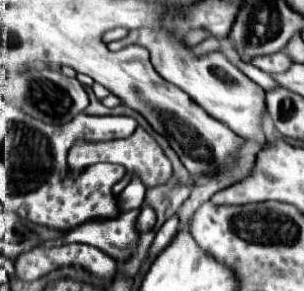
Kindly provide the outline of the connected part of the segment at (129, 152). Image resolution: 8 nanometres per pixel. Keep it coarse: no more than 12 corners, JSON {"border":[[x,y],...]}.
{"border":[[138,127],[126,139],[78,141],[68,165],[110,161],[138,173],[146,187],[166,183],[172,165]]}

